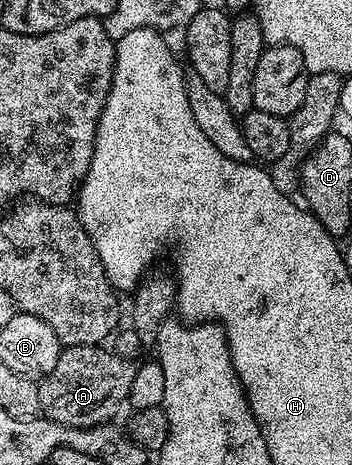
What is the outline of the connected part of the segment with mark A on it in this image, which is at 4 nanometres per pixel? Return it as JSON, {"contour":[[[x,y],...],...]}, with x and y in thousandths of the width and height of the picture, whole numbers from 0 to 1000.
{"contour":[[[301,744],[179,746],[162,785],[136,806],[108,817],[111,880],[125,901],[148,901],[188,918],[261,918],[301,910],[315,890],[361,867],[366,828],[378,828],[361,772],[301,755]]]}

